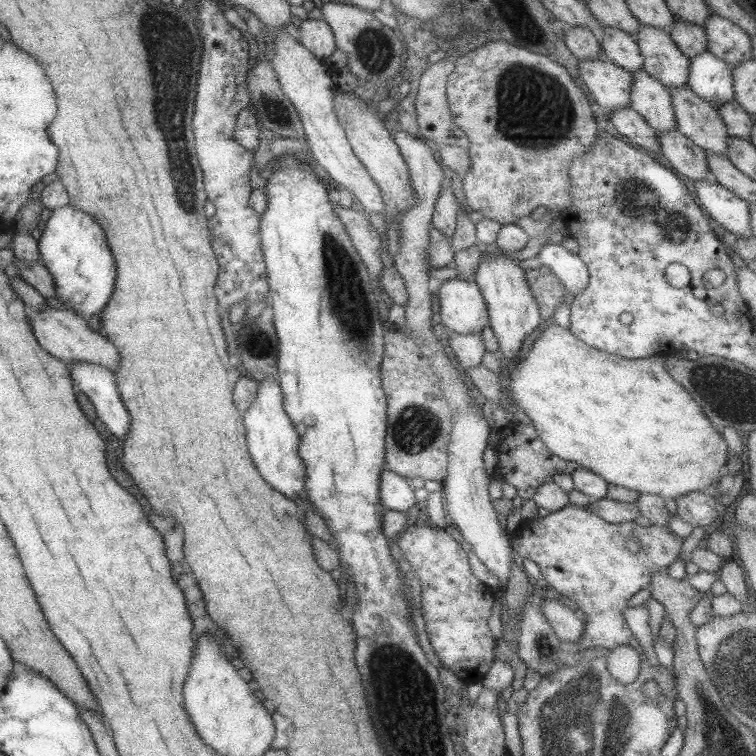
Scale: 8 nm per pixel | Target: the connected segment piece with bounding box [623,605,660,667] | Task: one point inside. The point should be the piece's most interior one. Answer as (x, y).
(637, 618)

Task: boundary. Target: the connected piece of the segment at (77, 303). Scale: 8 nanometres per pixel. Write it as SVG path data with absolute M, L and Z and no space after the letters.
M68 204L54 208L38 239L38 261L55 282L55 300L85 321L101 309L113 293L116 266L103 229L92 216Z

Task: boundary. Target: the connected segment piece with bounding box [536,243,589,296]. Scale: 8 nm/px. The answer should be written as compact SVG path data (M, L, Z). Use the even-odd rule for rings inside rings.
M545 243L536 257L551 269L553 275L563 284L566 292L571 295L575 296L583 292L583 288L587 286L588 270L577 253L569 252L560 244Z

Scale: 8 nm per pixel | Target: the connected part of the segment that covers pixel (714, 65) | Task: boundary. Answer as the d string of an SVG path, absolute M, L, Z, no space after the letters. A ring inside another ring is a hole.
M707 49L688 59L686 85L696 96L715 107L734 100L730 64Z

